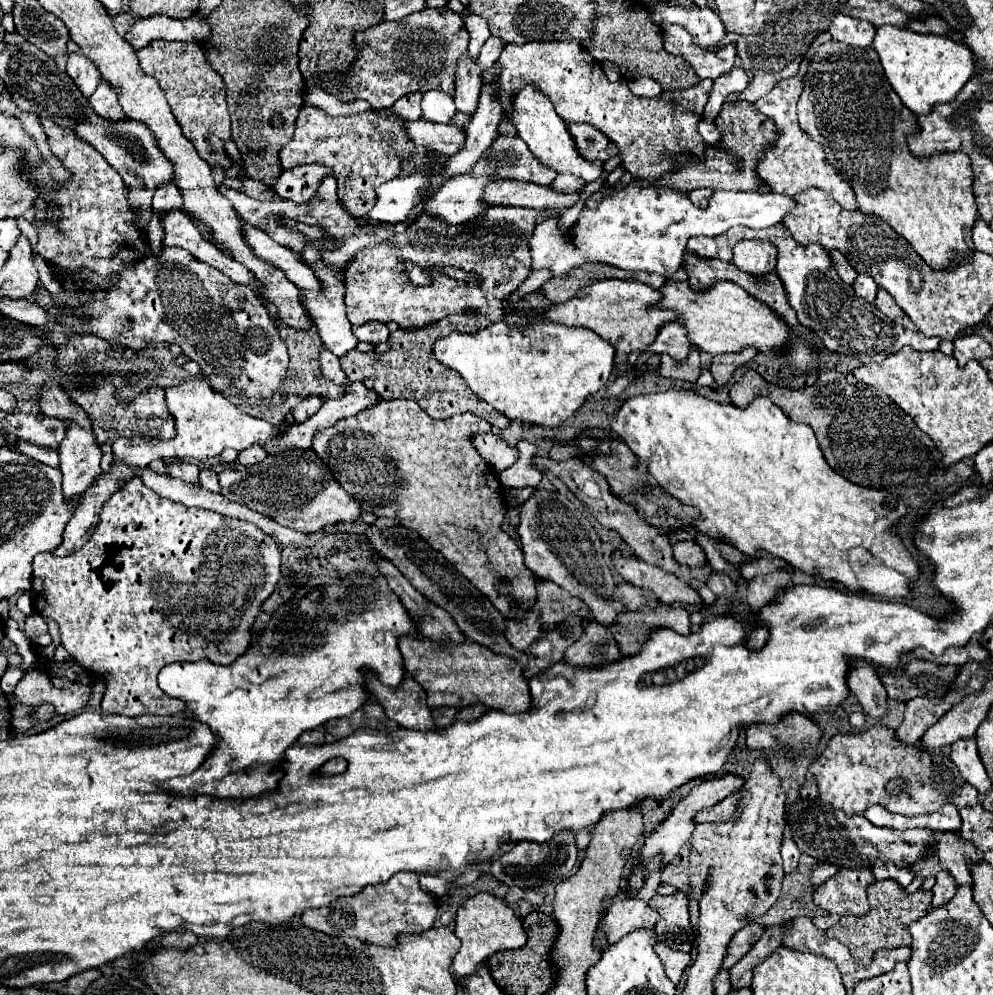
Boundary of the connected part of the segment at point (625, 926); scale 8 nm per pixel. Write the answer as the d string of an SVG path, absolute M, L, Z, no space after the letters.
M639 897L615 901L605 915L605 935L609 945L617 943L633 929L653 929L659 915Z

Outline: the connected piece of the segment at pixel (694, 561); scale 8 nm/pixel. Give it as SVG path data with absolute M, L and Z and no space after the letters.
M679 541L673 545L673 557L677 563L687 567L701 567L705 563L705 553L695 541Z

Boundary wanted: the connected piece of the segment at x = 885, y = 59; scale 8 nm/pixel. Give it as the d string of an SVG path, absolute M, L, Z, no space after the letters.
M881 25L877 29L873 49L879 55L889 85L901 97L903 105L917 115L927 115L937 103L953 101L963 85L975 75L973 53L963 43L955 43L949 37L923 35L907 27Z

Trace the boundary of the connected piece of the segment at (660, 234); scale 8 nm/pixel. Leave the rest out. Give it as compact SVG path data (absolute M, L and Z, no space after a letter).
M631 183L605 197L597 209L583 209L579 221L565 235L557 229L559 219L549 219L537 225L529 243L533 269L551 267L553 275L563 275L577 265L599 261L627 271L649 271L671 277L681 267L689 237L703 233L705 236L721 235L735 225L765 229L781 223L793 205L791 197L779 193L759 195L747 191L715 191L711 205L701 209L691 203L687 193L677 189L655 189L653 185L645 187Z

